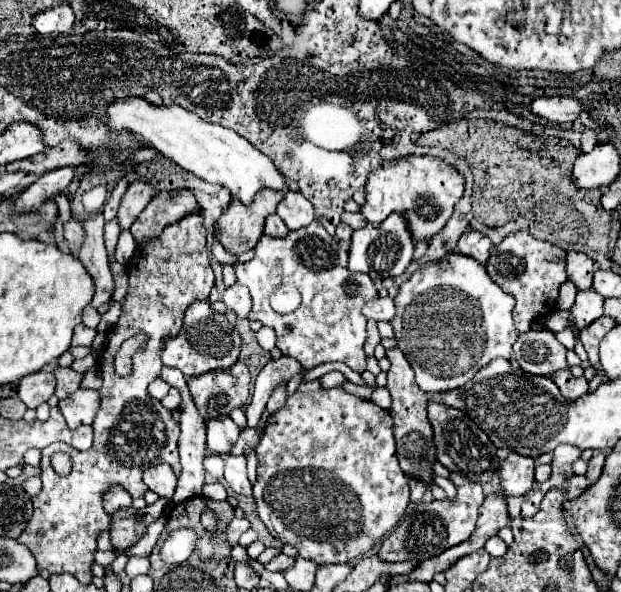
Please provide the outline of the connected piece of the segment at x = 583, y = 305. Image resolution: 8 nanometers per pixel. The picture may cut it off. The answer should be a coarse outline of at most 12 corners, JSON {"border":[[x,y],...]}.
{"border":[[579,291],[569,311],[579,329],[603,315],[603,297]]}

